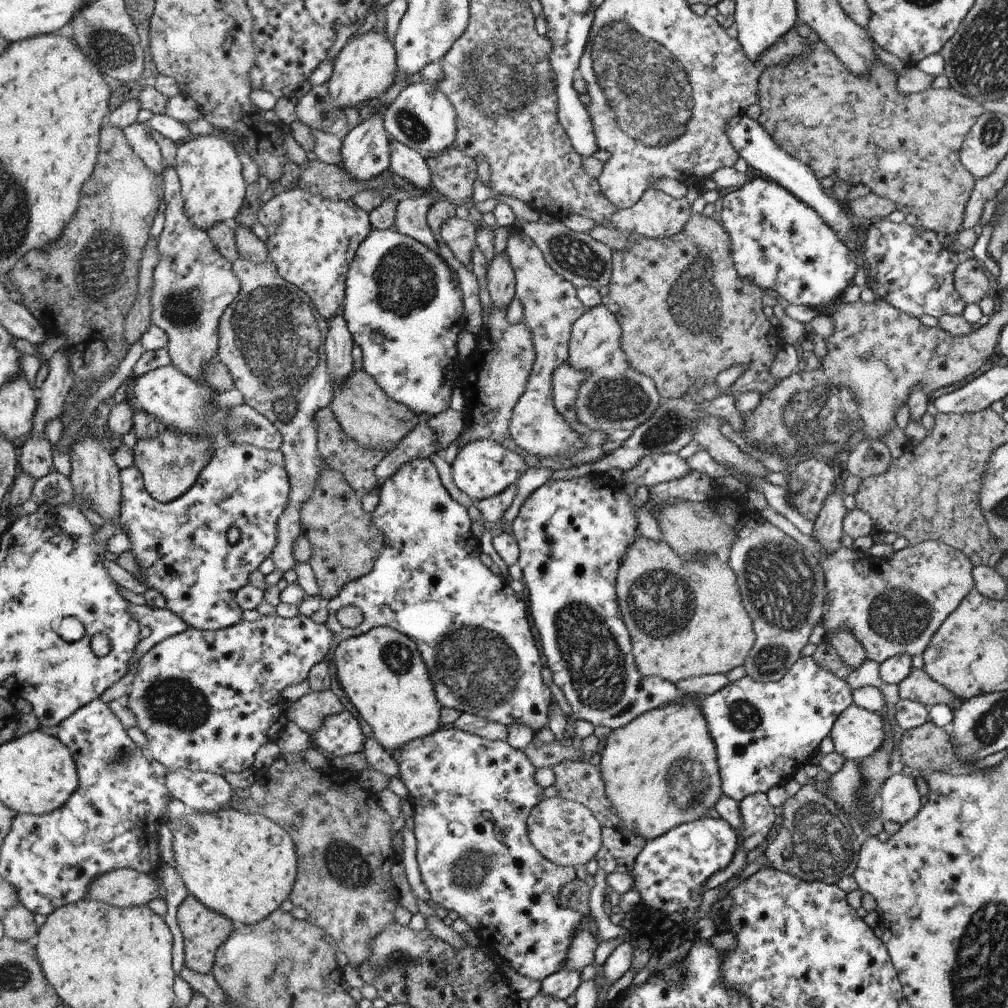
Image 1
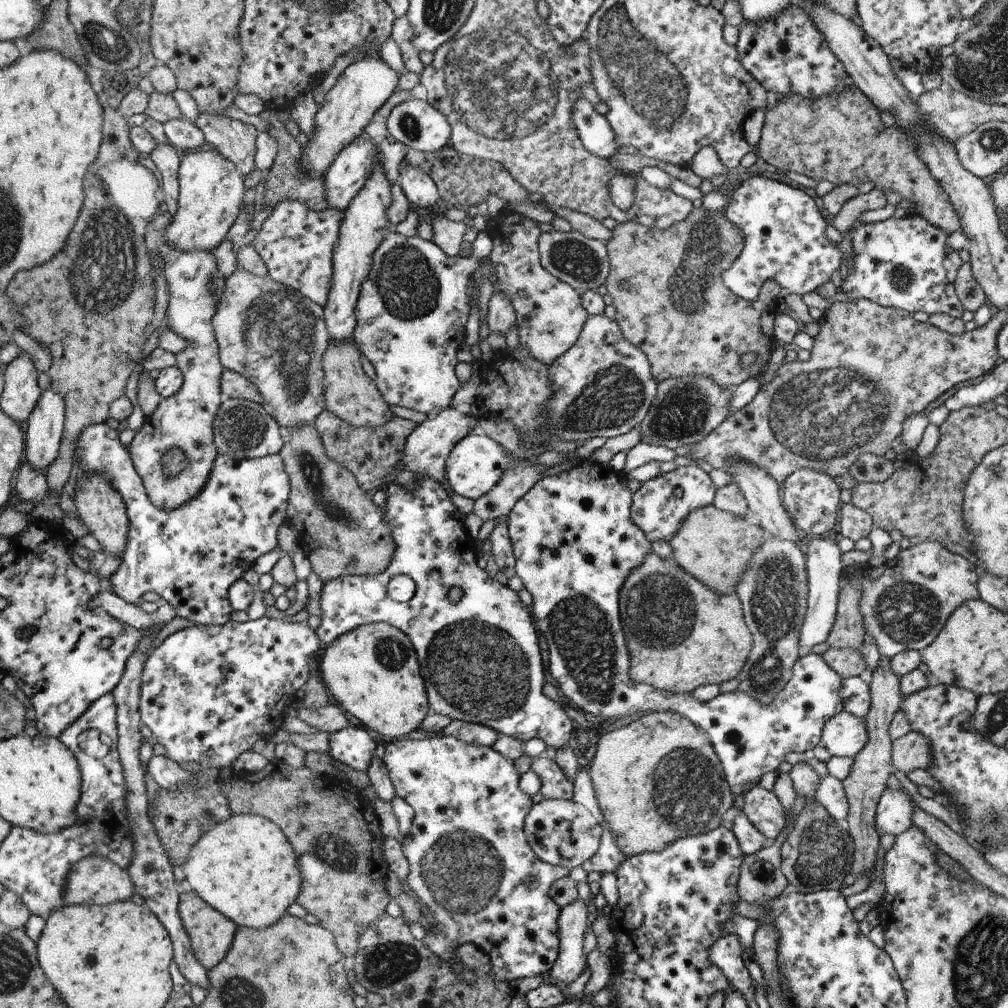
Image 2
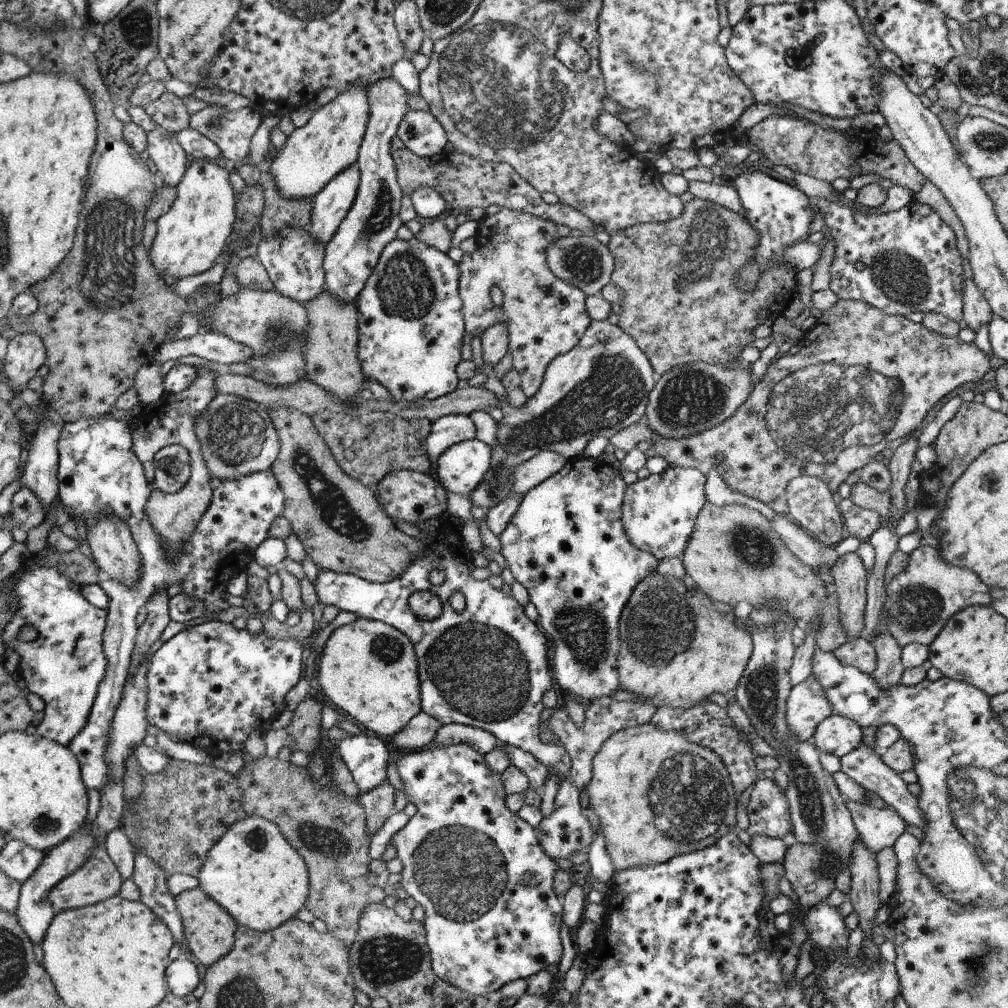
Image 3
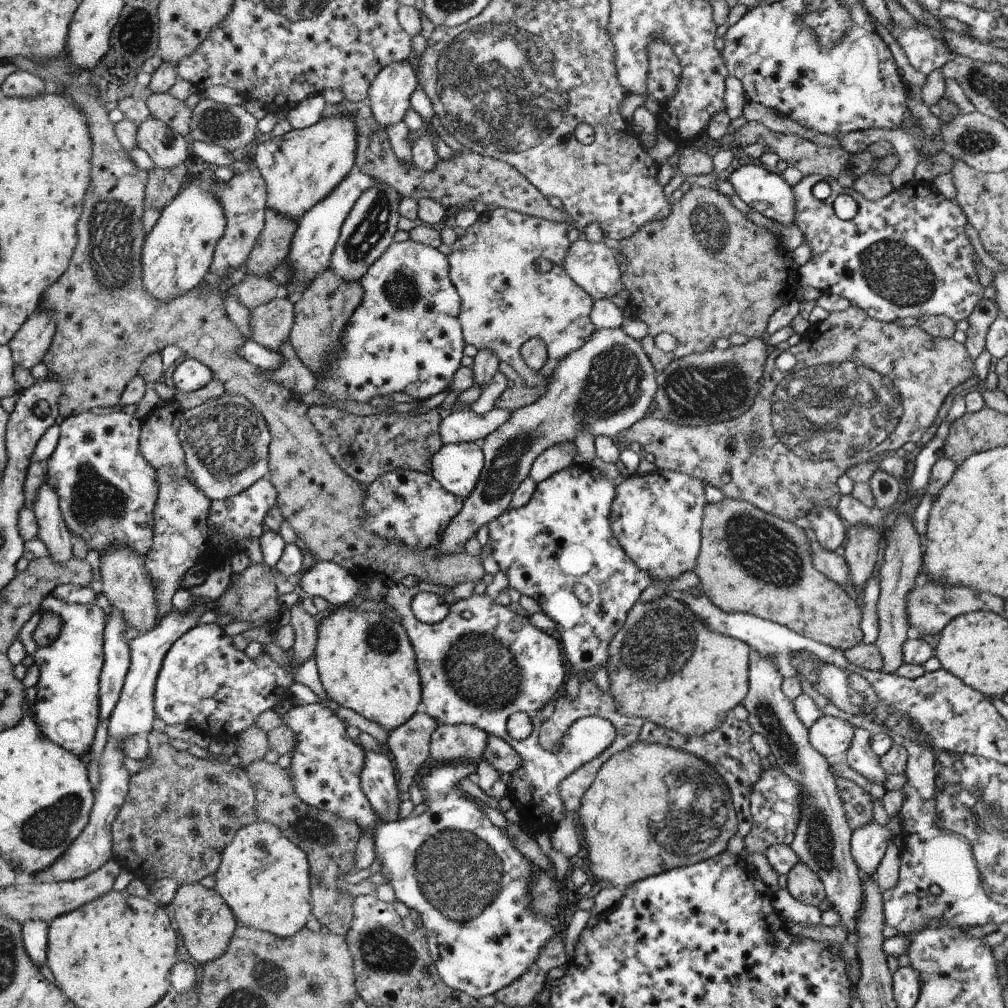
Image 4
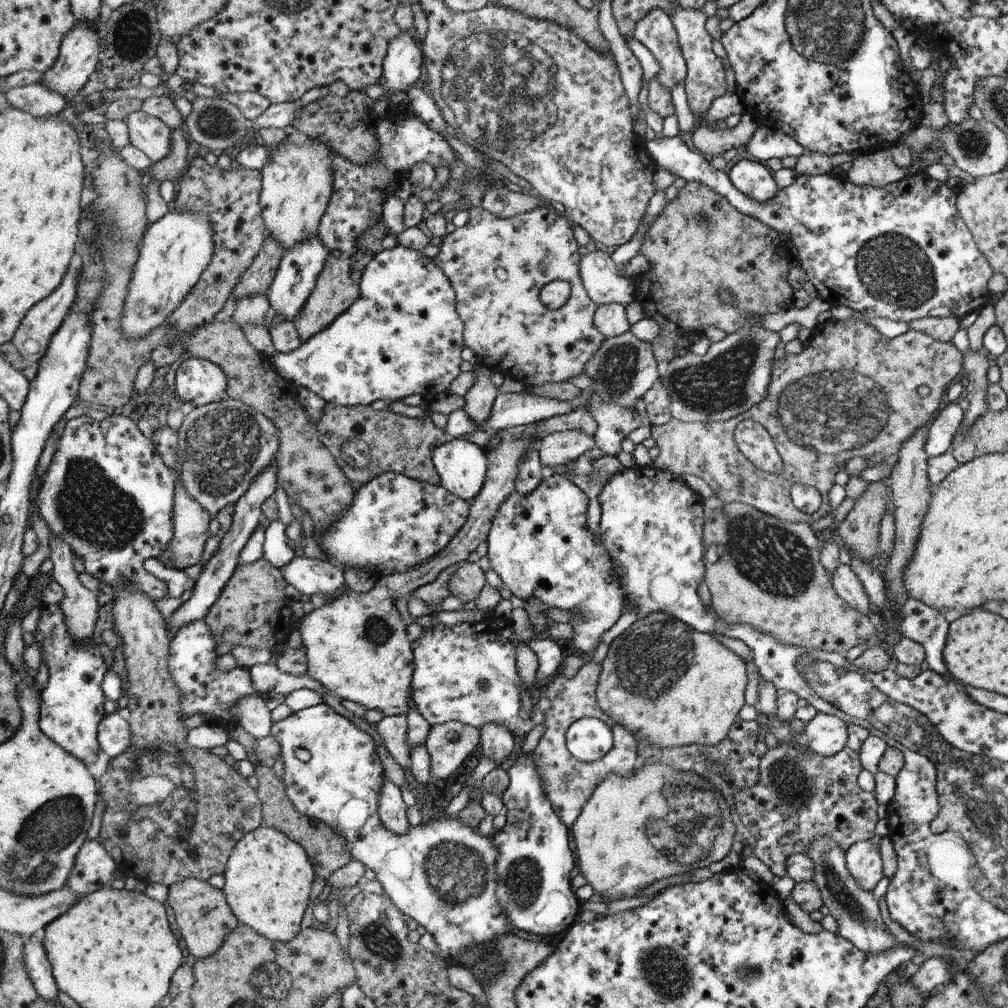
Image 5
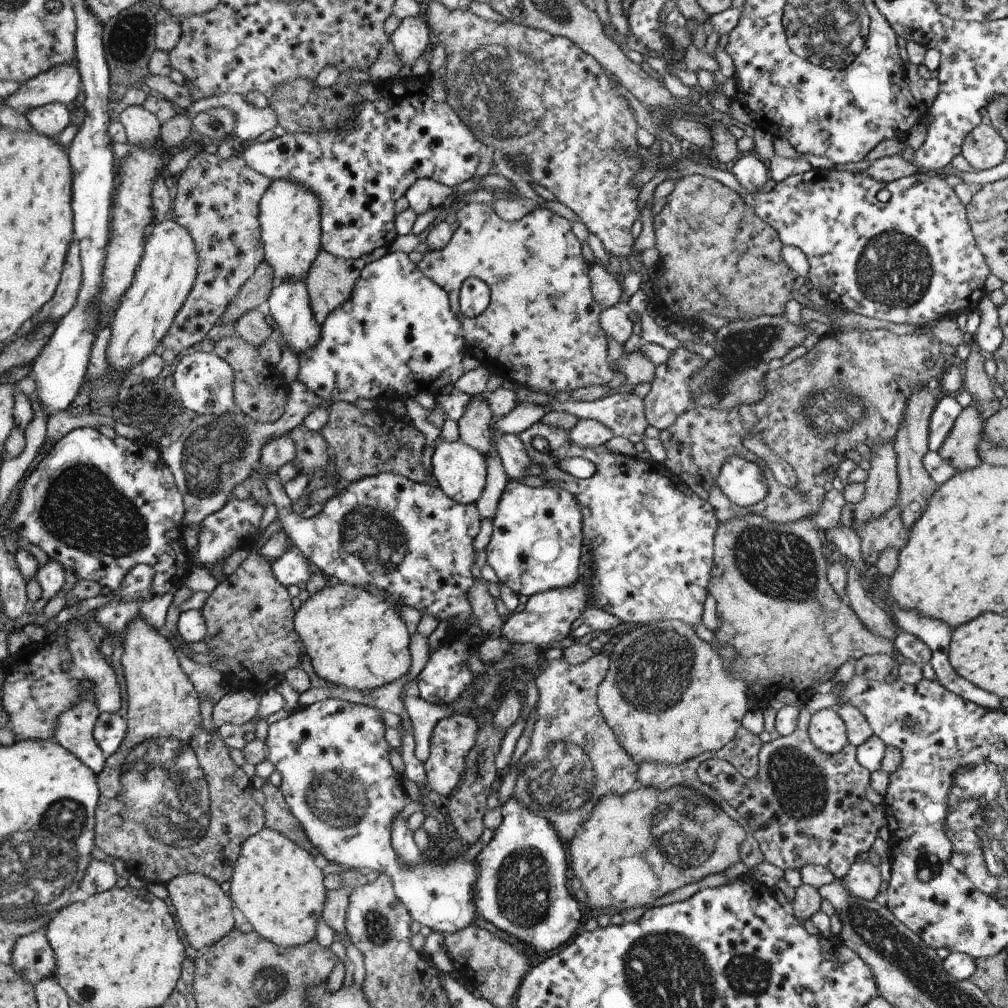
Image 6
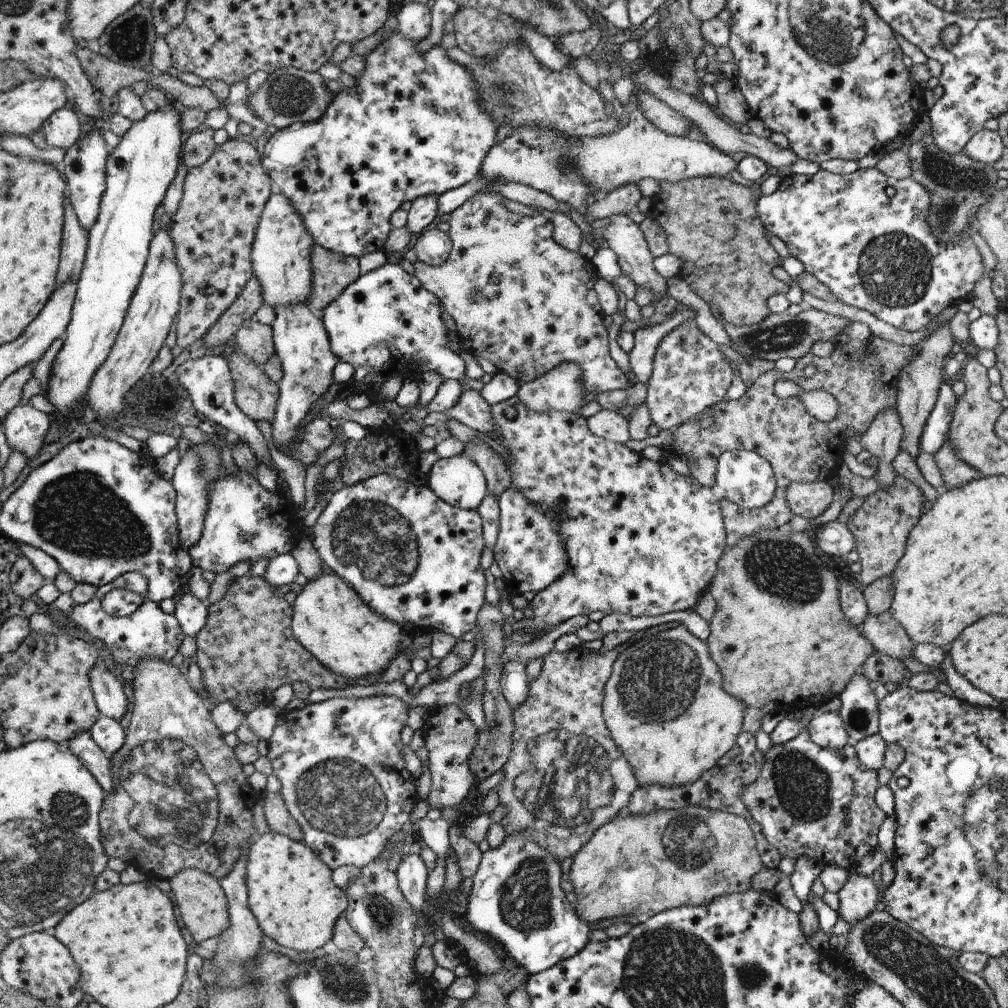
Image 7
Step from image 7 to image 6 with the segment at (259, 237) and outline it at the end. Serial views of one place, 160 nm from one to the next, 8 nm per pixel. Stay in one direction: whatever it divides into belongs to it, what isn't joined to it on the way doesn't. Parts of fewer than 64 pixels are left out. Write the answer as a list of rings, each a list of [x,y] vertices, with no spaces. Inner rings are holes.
[[[276,180],[268,187],[259,204],[259,223],[263,260],[273,268],[276,283],[307,276],[322,250],[321,210],[319,198],[304,185]]]

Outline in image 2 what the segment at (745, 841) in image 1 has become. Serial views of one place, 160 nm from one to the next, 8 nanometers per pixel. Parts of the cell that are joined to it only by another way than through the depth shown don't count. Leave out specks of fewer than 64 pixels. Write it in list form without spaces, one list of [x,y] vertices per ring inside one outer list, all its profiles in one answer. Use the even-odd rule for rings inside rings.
[[[754,785],[746,793],[743,812],[748,820],[773,842],[785,828],[787,814],[774,791]]]

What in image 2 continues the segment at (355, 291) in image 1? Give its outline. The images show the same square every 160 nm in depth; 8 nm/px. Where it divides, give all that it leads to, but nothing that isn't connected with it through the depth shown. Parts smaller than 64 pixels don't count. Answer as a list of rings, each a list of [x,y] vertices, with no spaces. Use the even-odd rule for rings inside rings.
[[[480,231],[475,240],[472,254],[469,257],[461,257],[460,255],[449,257],[439,245],[434,244],[432,241],[422,239],[418,237],[418,235],[407,237],[398,232],[391,232],[374,251],[373,263],[370,267],[367,279],[361,284],[361,291],[355,312],[356,326],[351,338],[354,344],[358,345],[359,351],[363,353],[372,363],[372,366],[374,366],[374,370],[376,371],[375,384],[383,394],[387,404],[405,406],[408,409],[412,408],[412,410],[424,412],[424,414],[428,414],[432,412],[432,410],[440,412],[446,409],[446,406],[448,406],[450,400],[452,400],[452,396],[458,392],[458,388],[461,388],[461,382],[458,382],[458,378],[456,378],[456,374],[454,374],[454,368],[456,368],[456,364],[458,364],[456,354],[458,354],[458,350],[460,350],[462,344],[464,344],[464,326],[466,326],[468,314],[470,314],[470,308],[468,308],[468,282],[470,282],[470,276],[475,276],[476,269],[480,264],[478,261],[488,257],[493,247],[493,240],[485,231]]]

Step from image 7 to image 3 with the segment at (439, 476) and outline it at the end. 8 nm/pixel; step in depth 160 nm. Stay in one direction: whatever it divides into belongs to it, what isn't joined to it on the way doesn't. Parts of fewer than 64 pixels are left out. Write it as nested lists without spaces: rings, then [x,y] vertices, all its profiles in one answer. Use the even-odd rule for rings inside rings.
[[[481,439],[453,444],[437,458],[433,475],[448,493],[468,496],[491,468],[491,452],[492,446]]]

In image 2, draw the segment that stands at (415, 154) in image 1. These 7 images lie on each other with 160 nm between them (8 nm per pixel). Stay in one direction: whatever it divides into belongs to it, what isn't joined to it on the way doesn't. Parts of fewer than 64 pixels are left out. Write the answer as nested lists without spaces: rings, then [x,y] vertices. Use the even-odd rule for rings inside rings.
[[[410,164],[401,168],[399,173],[399,184],[412,208],[427,210],[441,199],[436,183],[422,169]]]

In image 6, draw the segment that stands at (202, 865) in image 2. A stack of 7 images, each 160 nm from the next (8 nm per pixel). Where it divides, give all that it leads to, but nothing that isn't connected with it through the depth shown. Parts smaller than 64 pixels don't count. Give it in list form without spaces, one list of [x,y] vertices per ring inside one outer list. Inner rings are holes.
[[[264,828],[244,842],[242,854],[235,864],[234,876],[230,880],[230,892],[232,900],[252,924],[254,931],[281,947],[294,948],[313,941],[316,936],[316,924],[322,918],[322,908],[326,907],[327,902],[322,880],[325,880],[322,870],[314,864],[314,856],[310,851],[306,852],[304,847],[283,833]]]

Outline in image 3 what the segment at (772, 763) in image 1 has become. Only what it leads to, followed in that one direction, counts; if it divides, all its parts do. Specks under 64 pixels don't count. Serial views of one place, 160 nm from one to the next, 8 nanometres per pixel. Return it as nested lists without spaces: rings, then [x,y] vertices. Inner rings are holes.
[[[582,456],[579,459],[570,459],[564,464],[554,476],[547,478],[544,482],[531,488],[521,500],[516,514],[506,525],[506,528],[499,534],[501,542],[501,554],[508,563],[516,581],[520,582],[529,592],[529,601],[536,606],[539,614],[538,623],[547,632],[548,638],[552,640],[554,646],[553,671],[555,672],[558,690],[561,695],[568,695],[574,698],[580,698],[583,703],[592,702],[596,699],[610,697],[610,694],[620,689],[618,660],[619,660],[619,622],[624,610],[624,606],[634,594],[635,588],[641,580],[644,580],[649,574],[656,572],[659,566],[659,559],[654,555],[636,548],[631,543],[622,521],[622,504],[626,500],[627,484],[620,477],[618,469],[615,469],[601,458]],[[812,676],[791,688],[787,698],[787,725],[797,739],[813,739],[819,724],[833,714],[822,686]]]

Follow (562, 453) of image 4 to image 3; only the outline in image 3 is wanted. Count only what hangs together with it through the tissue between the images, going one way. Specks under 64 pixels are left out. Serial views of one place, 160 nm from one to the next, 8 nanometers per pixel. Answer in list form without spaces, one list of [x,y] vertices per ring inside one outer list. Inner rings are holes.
[[[540,451],[530,460],[519,464],[513,474],[511,493],[520,493],[523,496],[547,478],[554,476],[564,468],[567,459],[556,451]]]

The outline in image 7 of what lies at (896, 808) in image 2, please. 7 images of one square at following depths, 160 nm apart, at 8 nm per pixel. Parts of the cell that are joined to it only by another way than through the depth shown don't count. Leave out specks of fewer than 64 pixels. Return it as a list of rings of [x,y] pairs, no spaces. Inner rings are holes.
[[[854,872],[848,877],[838,896],[837,914],[852,928],[857,922],[874,912],[876,903],[882,898],[882,891],[876,888],[872,877]]]

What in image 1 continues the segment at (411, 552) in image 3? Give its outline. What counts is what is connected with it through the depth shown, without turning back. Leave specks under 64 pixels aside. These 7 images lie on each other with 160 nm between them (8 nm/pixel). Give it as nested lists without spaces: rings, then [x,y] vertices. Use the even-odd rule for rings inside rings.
[[[326,461],[323,462],[322,470],[320,470],[318,487],[315,488],[310,500],[303,504],[301,514],[302,534],[311,544],[309,563],[325,602],[334,599],[348,583],[374,570],[375,560],[386,547],[383,532],[380,532],[380,529],[372,522],[373,513],[368,512],[368,508],[364,508],[364,494],[356,492],[343,473],[333,469]]]

